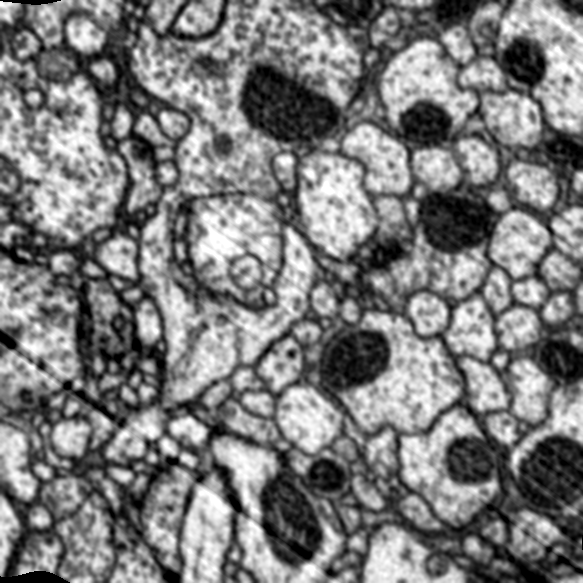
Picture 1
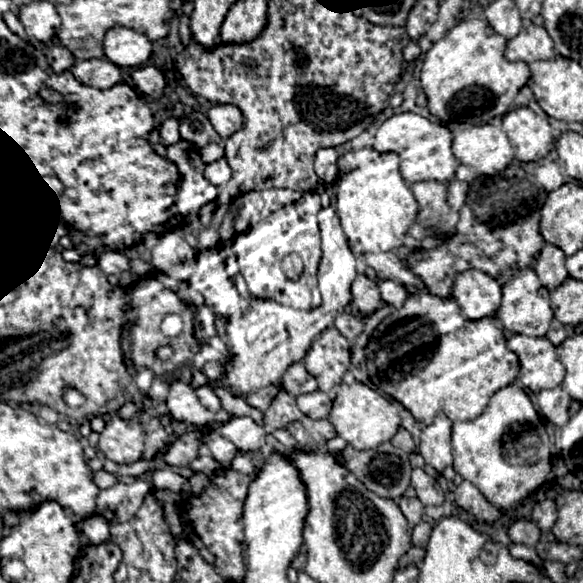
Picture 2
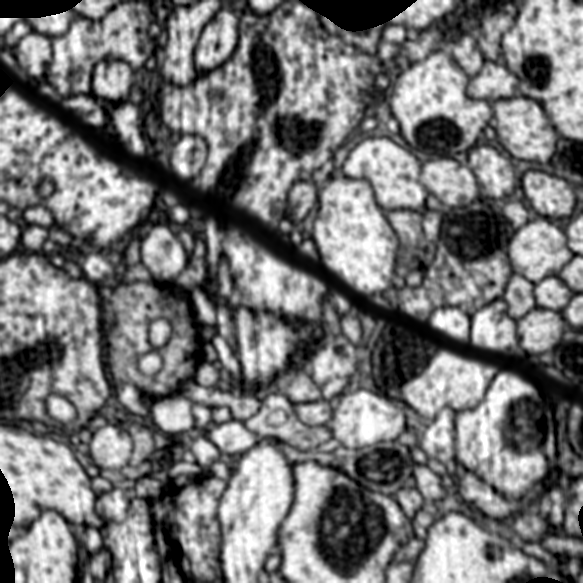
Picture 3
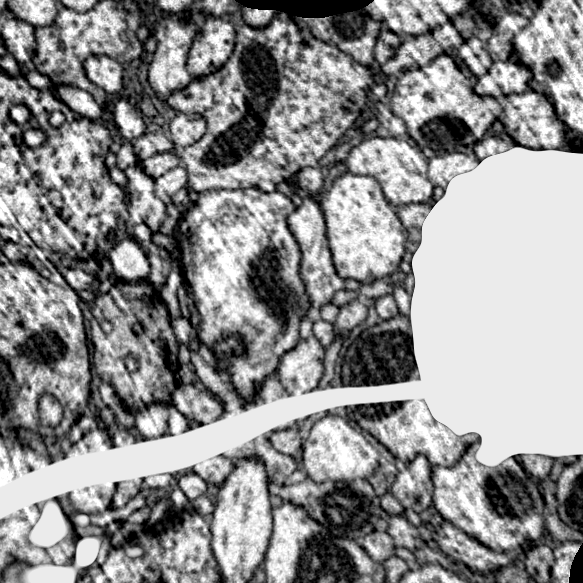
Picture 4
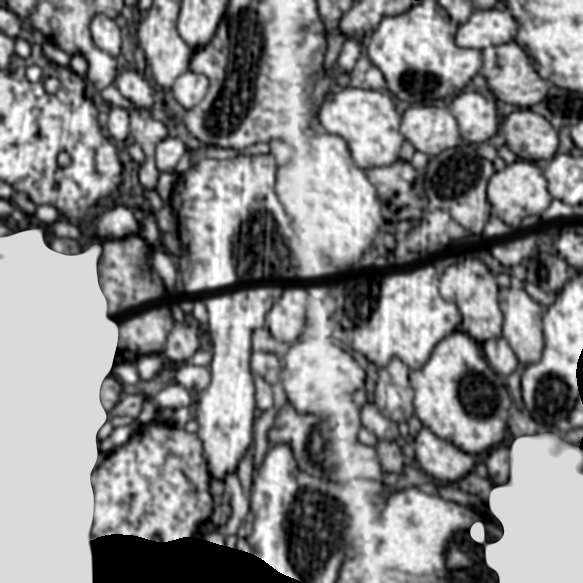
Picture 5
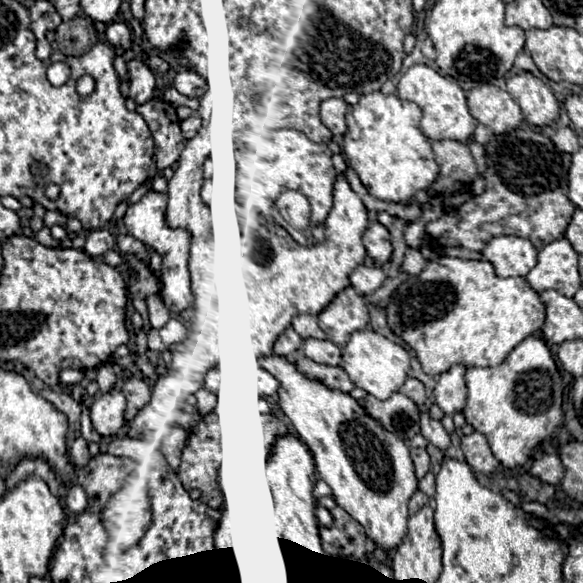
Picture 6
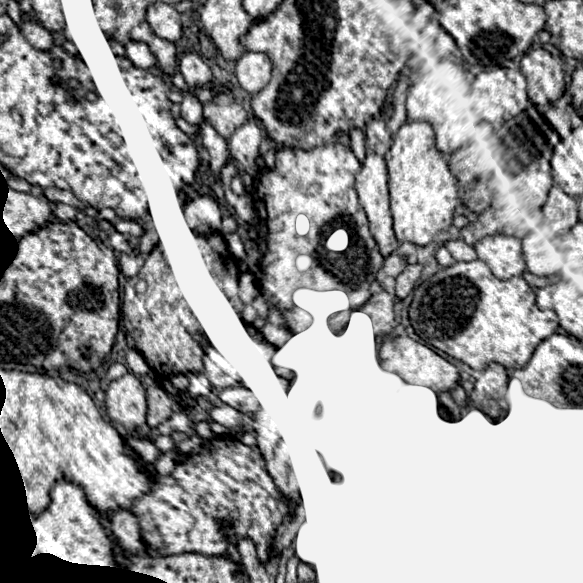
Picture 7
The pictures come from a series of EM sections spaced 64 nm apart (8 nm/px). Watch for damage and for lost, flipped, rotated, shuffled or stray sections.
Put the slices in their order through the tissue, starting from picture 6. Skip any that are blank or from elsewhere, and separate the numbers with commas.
6, 1, 2, 3, 4, 7, 5

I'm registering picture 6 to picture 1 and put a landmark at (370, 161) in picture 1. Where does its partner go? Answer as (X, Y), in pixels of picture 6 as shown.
(426, 105)

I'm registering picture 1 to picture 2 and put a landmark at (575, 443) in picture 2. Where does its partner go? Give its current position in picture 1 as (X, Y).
(525, 463)

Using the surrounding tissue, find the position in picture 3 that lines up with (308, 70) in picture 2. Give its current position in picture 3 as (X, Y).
(278, 89)

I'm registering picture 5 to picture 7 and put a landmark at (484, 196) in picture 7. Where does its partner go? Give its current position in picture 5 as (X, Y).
(406, 212)

